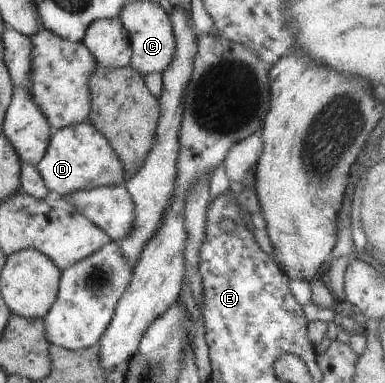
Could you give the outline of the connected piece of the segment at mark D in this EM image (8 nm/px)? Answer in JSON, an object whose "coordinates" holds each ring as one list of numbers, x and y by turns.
{"coordinates":[[88,120,53,131,37,170,47,189,58,193,60,197,68,197,84,189,124,185,125,171,121,159,118,159,108,139]]}

